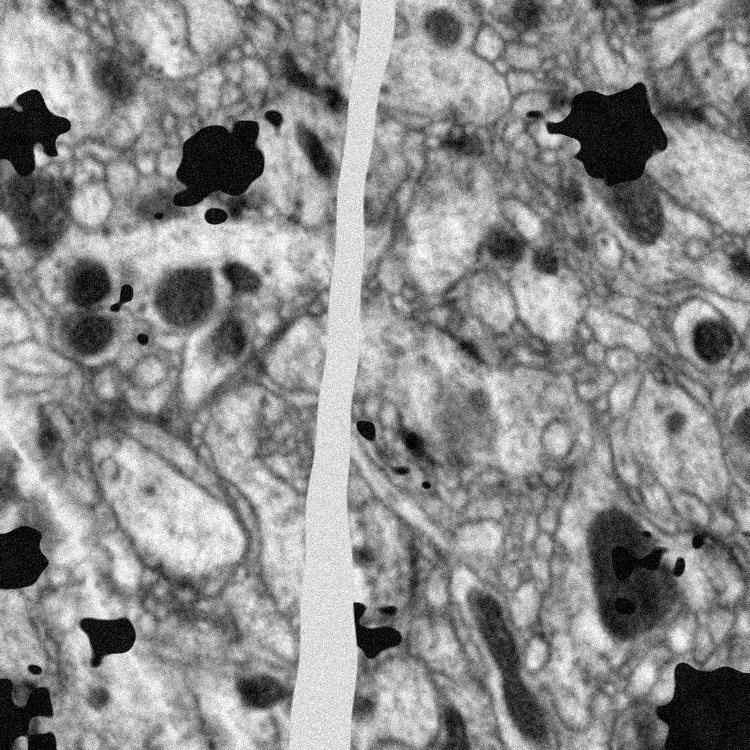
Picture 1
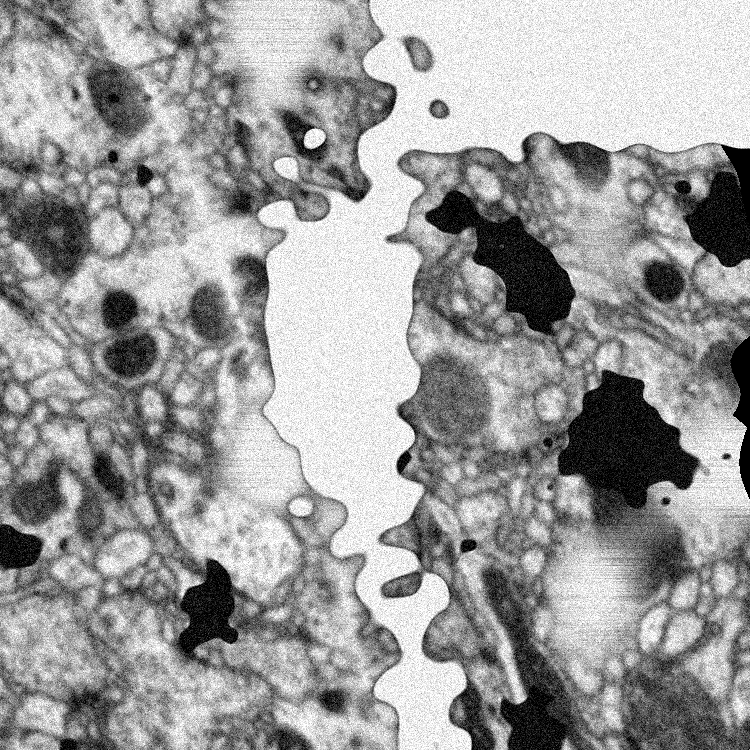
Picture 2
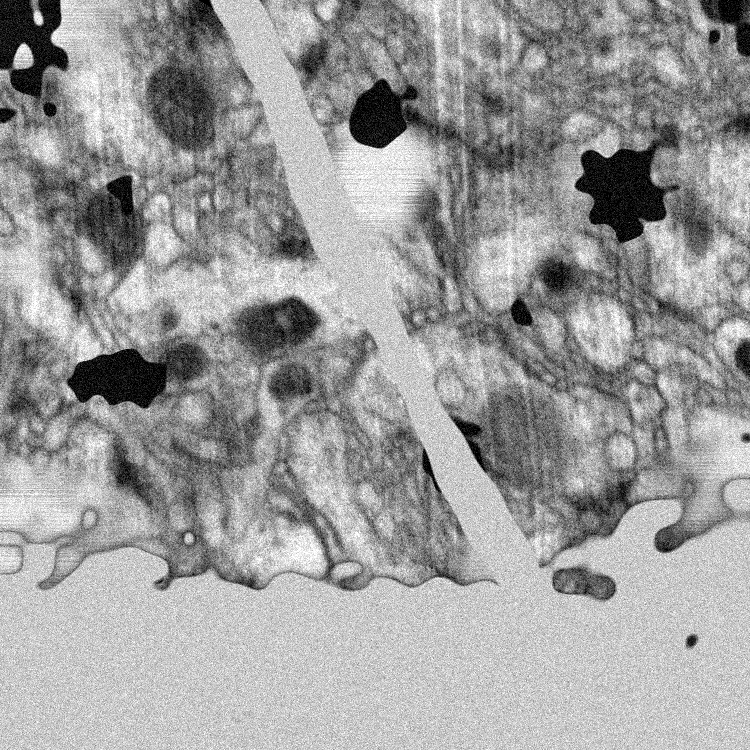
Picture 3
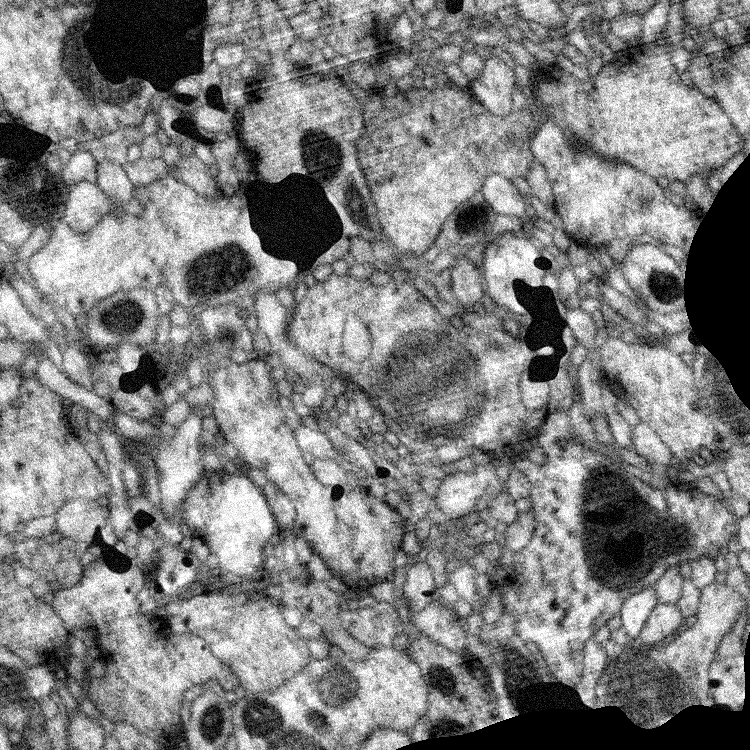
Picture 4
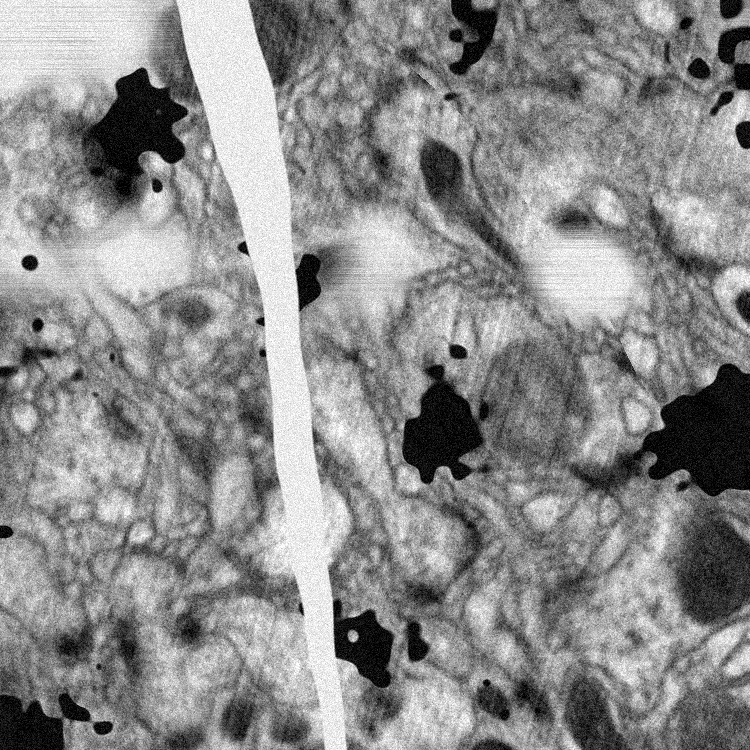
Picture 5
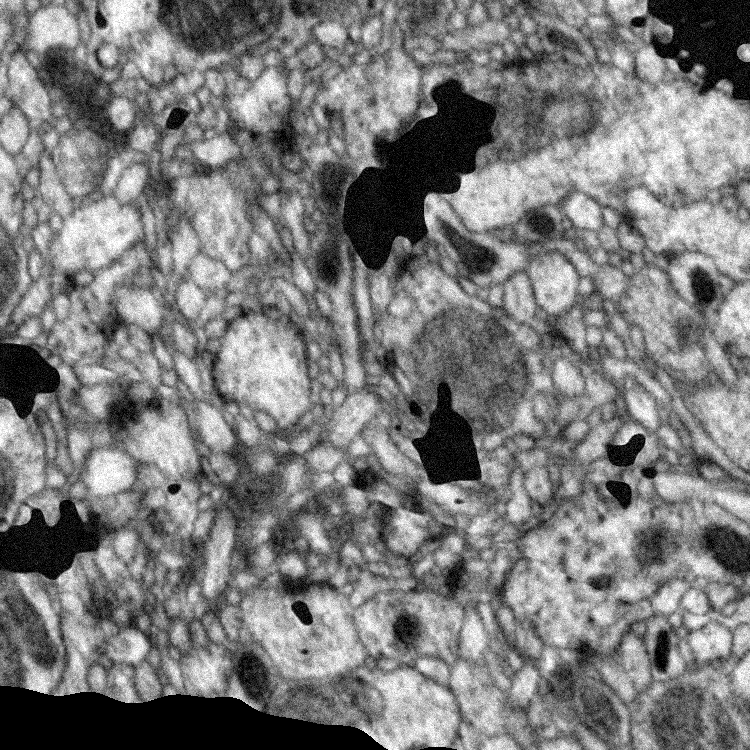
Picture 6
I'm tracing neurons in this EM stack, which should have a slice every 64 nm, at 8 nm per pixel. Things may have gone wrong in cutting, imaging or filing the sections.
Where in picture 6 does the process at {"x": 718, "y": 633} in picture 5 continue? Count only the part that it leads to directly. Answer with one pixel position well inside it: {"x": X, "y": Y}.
{"x": 667, "y": 600}

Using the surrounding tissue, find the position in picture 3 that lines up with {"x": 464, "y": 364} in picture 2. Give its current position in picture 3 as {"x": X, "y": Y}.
{"x": 536, "y": 405}

